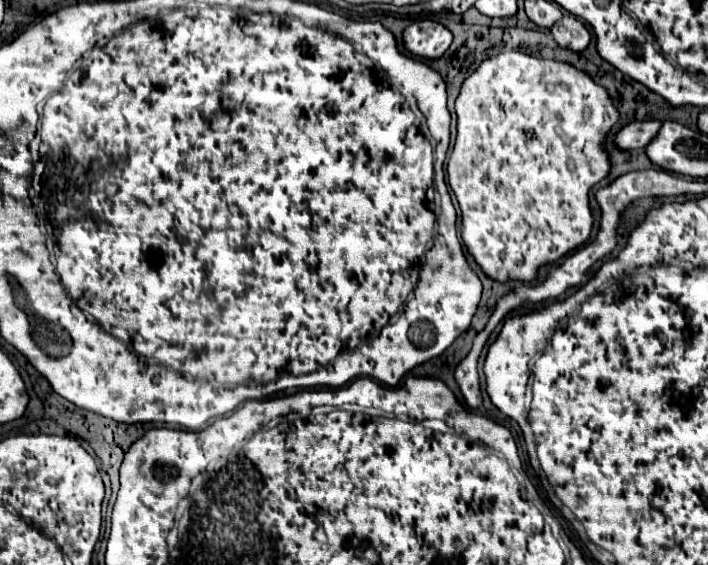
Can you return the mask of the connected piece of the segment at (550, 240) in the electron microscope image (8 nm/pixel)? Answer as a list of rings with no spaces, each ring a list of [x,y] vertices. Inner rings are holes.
[[[502,52],[486,62],[480,64],[480,68],[468,76],[462,84],[460,96],[456,98],[456,116],[458,116],[458,134],[456,142],[452,148],[452,154],[448,158],[448,184],[454,190],[460,210],[462,210],[462,220],[460,220],[460,232],[462,240],[466,242],[470,254],[478,262],[478,266],[494,280],[532,280],[536,276],[536,270],[546,264],[546,262],[556,262],[564,254],[568,254],[572,248],[582,246],[592,232],[592,210],[588,204],[588,190],[598,184],[602,178],[606,178],[610,170],[608,154],[606,154],[606,136],[610,128],[620,120],[620,114],[616,106],[612,104],[610,96],[602,86],[598,86],[588,74],[576,70],[574,66],[566,62],[554,62],[554,60],[544,60],[544,58],[534,58],[524,52]]]

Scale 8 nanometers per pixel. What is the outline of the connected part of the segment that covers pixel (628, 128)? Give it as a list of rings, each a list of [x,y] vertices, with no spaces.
[[[630,122],[622,126],[614,136],[614,146],[618,150],[642,150],[656,134],[658,134],[660,122]]]

